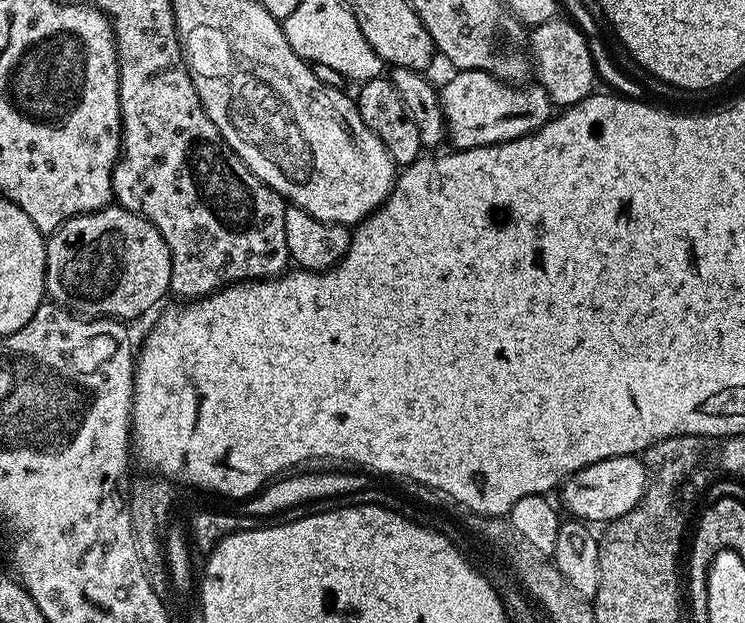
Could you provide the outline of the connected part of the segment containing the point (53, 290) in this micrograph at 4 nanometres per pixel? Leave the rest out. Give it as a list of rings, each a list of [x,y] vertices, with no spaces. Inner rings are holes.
[[[119,206],[100,208],[67,220],[47,237],[45,286],[51,303],[81,318],[111,318],[132,322],[170,292],[172,259],[162,234],[145,216]]]

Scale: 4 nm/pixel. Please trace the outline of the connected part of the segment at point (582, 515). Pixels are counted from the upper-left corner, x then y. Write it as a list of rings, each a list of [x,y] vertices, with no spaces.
[[[639,455],[615,456],[602,462],[594,462],[568,477],[558,489],[559,503],[564,503],[563,511],[569,517],[587,522],[589,525],[607,525],[609,522],[622,518],[646,494],[650,473]]]

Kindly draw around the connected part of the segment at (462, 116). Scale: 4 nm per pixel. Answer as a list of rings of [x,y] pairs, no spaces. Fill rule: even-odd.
[[[462,68],[451,74],[453,76],[444,85],[439,85],[438,91],[446,140],[453,149],[490,146],[529,136],[554,115],[554,105],[545,88],[533,86],[523,92],[520,89],[523,87],[513,86],[509,81],[499,80],[482,70]]]

